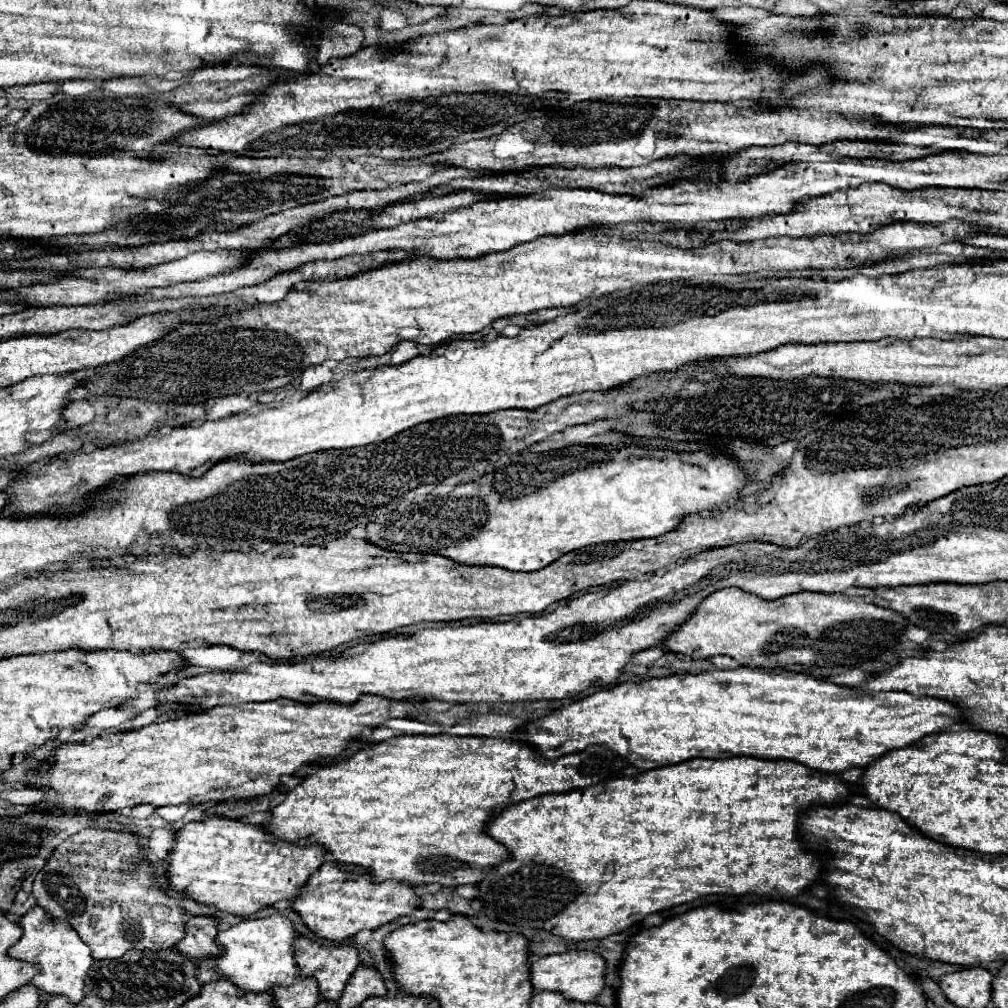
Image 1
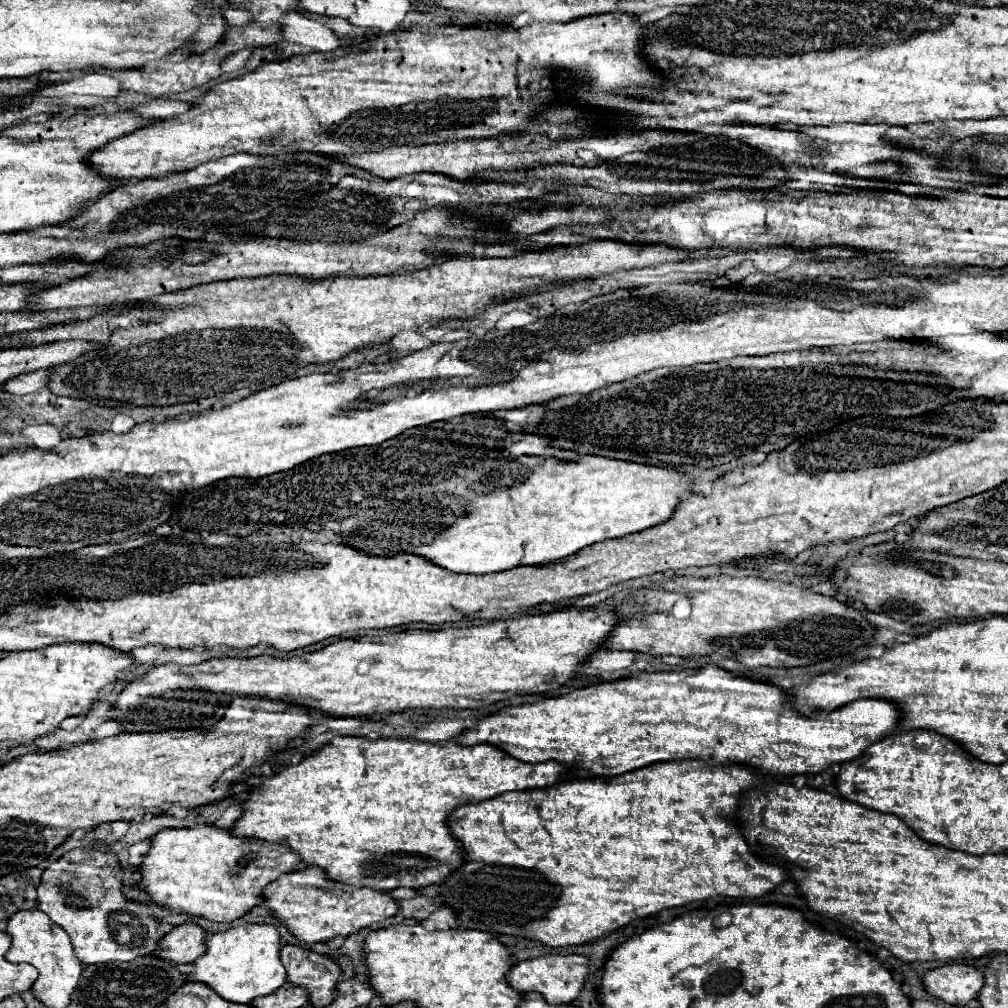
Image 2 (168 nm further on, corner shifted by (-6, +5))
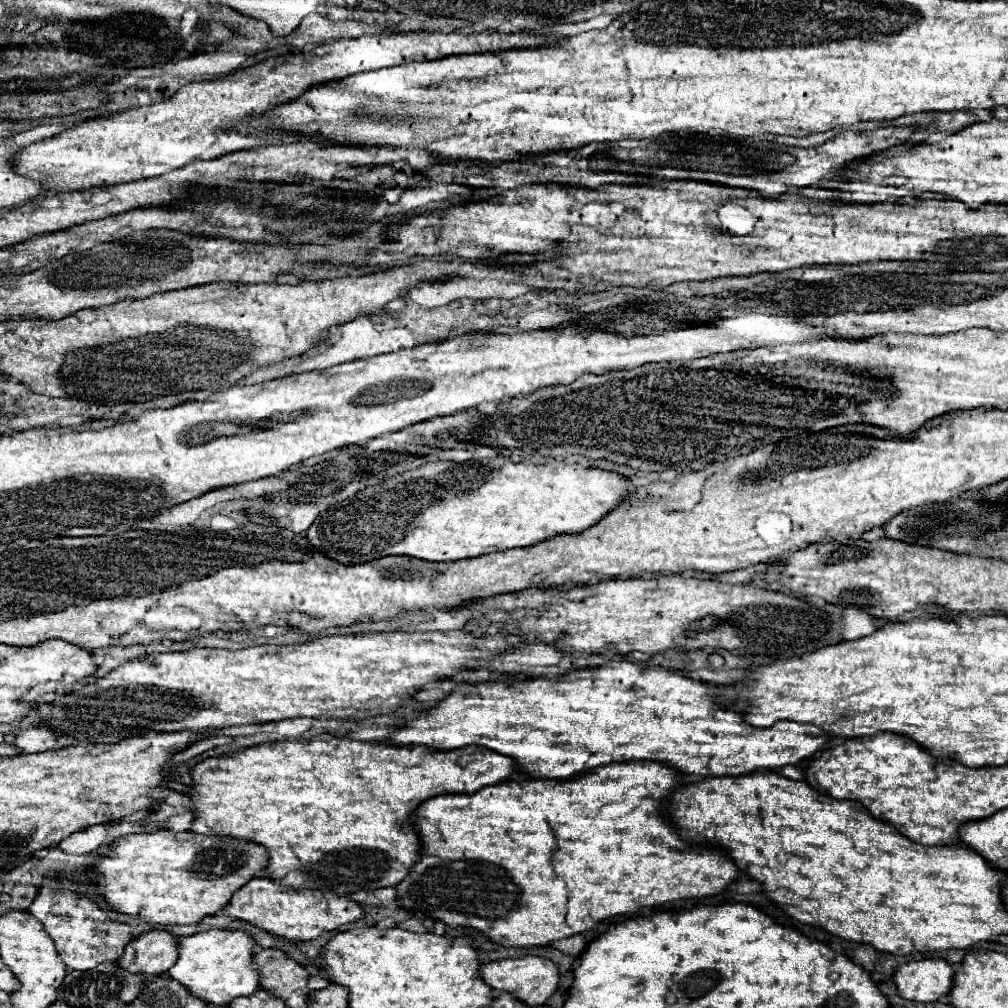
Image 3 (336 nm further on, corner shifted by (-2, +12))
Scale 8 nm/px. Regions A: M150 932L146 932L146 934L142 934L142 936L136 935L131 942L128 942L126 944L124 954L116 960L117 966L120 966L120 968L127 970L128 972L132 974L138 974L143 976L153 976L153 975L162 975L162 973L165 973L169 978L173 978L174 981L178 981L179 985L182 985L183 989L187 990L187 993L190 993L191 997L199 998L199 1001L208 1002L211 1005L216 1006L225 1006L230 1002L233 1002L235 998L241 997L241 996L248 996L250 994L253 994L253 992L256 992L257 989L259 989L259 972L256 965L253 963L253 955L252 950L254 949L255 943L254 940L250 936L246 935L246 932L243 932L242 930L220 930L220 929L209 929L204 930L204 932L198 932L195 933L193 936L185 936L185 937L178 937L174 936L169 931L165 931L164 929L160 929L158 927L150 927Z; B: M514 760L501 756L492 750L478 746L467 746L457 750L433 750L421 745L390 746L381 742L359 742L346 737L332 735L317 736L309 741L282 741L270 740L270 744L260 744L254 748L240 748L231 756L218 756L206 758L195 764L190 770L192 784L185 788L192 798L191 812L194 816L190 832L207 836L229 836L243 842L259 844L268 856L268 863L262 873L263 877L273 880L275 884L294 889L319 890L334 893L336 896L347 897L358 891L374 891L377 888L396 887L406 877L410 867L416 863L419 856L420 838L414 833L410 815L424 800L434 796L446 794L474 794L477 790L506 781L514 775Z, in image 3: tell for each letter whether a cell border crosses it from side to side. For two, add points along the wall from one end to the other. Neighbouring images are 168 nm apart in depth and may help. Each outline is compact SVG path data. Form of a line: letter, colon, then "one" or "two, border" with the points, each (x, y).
A: two, border (179, 937), (176, 940), (174, 962), (166, 973)
B: one

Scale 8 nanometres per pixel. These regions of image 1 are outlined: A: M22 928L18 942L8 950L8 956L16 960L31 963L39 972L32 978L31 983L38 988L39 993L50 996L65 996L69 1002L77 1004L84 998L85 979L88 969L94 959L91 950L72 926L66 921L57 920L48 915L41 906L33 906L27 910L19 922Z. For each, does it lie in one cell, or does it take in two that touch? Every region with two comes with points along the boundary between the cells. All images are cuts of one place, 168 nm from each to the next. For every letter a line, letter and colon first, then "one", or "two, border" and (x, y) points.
A: one

